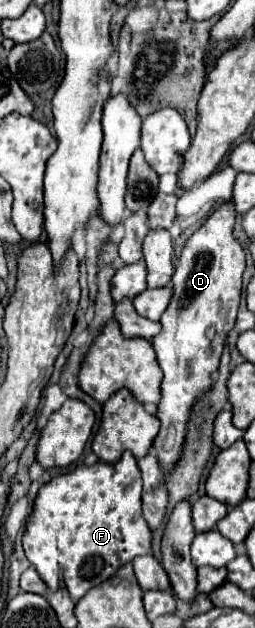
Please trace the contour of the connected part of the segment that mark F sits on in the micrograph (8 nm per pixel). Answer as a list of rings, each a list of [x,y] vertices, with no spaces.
[[[123,453],[117,463],[97,461],[91,467],[79,465],[71,473],[57,475],[43,485],[27,519],[23,551],[49,591],[59,589],[63,575],[73,601],[79,601],[91,587],[107,581],[121,565],[139,555],[149,555],[151,531],[141,515],[137,459],[131,453]]]

